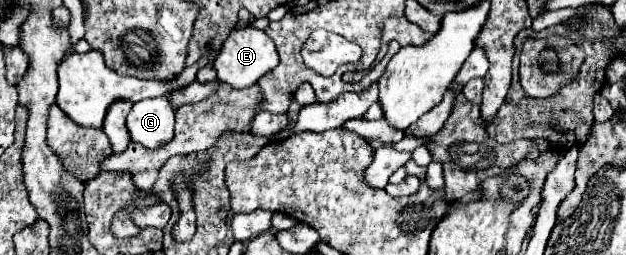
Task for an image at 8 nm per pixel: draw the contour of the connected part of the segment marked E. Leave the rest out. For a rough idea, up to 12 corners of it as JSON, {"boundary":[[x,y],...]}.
{"boundary":[[235,28],[213,62],[221,82],[241,90],[279,64],[273,40]]}

